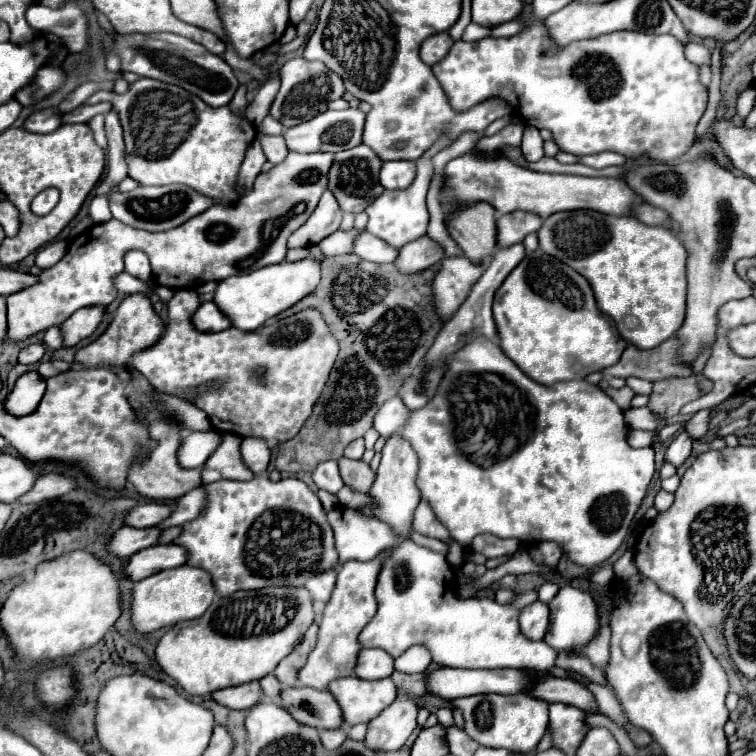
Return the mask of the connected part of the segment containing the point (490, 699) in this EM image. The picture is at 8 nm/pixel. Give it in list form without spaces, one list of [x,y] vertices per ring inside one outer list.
[[[528,694],[468,696],[468,698],[458,698],[452,704],[456,704],[464,714],[466,734],[478,744],[484,744],[490,748],[506,748],[510,752],[532,752],[540,744],[548,726],[548,704]]]

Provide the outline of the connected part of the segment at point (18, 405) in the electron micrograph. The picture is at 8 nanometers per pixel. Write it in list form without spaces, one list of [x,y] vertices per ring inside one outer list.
[[[26,372],[16,380],[14,390],[4,400],[4,410],[14,416],[32,414],[46,392],[46,382],[38,372]]]

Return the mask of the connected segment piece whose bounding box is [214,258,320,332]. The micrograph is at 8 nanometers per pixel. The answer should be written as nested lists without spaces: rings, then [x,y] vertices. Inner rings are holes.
[[[304,258],[300,262],[282,262],[244,276],[232,276],[228,280],[218,282],[218,288],[214,290],[214,304],[224,312],[224,316],[232,320],[232,328],[248,332],[260,328],[268,318],[284,312],[286,308],[302,300],[302,296],[314,292],[318,282],[320,282],[318,262],[310,258]]]

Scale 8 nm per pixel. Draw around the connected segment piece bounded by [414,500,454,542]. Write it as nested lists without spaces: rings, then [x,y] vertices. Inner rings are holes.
[[[422,500],[414,512],[414,530],[424,534],[424,536],[432,536],[438,538],[442,542],[454,542],[450,532],[440,524],[440,520],[434,516],[432,508]]]

